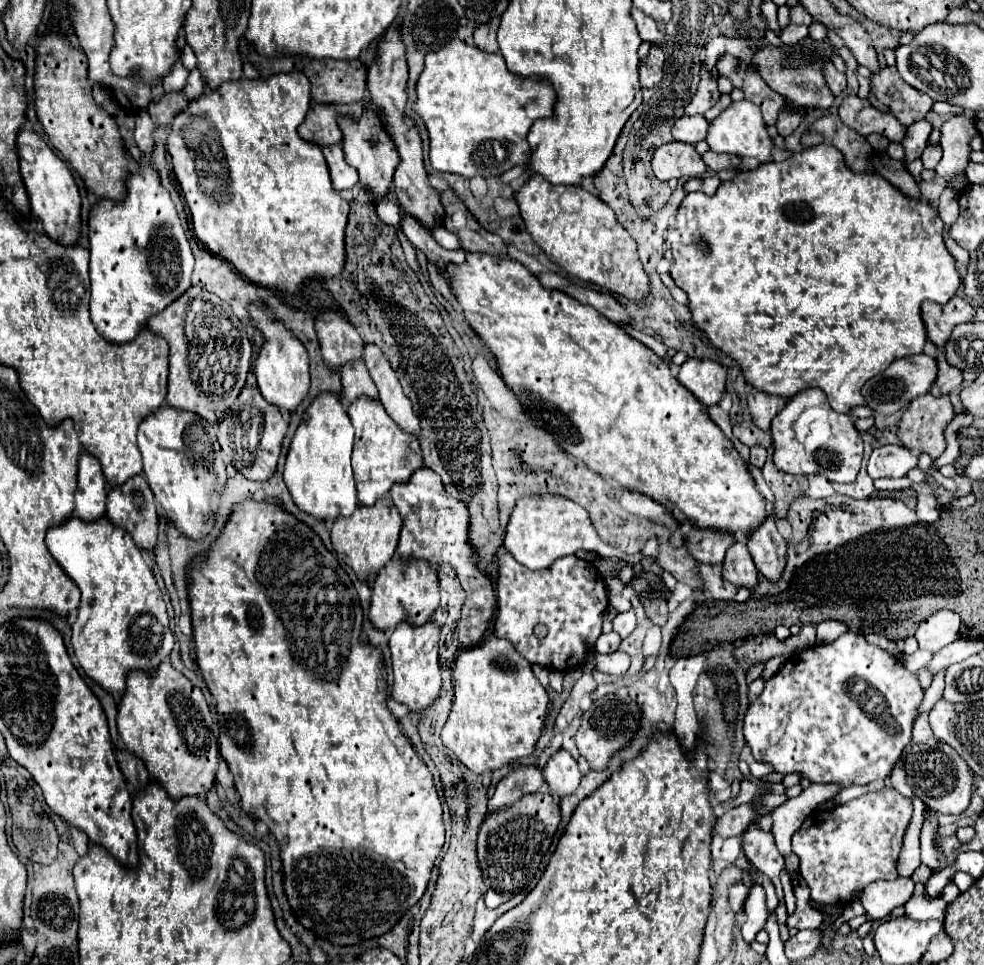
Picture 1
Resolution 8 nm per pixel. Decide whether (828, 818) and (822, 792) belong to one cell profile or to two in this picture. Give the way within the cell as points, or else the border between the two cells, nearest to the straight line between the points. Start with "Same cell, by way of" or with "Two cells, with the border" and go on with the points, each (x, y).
Two cells, with the border (793, 852), (791, 840), (794, 833), (798, 831), (802, 823), (816, 809), (825, 805)

